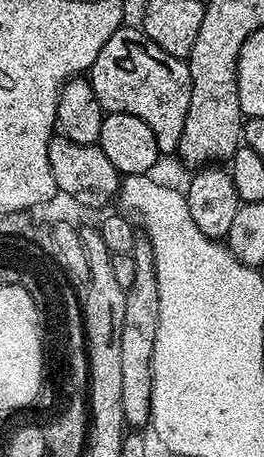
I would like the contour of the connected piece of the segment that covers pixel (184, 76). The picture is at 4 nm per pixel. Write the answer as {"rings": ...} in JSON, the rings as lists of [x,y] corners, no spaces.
{"rings":[[[121,25],[119,30],[102,44],[102,52],[98,52],[98,60],[94,60],[90,71],[92,91],[100,107],[110,114],[129,114],[138,116],[138,120],[146,120],[154,132],[154,140],[158,140],[161,155],[175,155],[180,149],[182,128],[186,124],[186,112],[190,108],[190,92],[192,91],[192,77],[187,61],[178,56],[170,56],[170,52],[162,52],[150,36],[146,36],[143,29],[135,25]]]}

